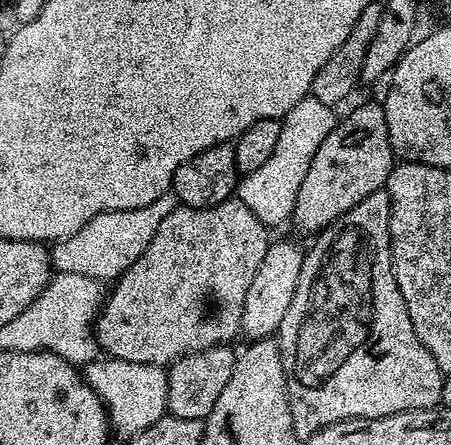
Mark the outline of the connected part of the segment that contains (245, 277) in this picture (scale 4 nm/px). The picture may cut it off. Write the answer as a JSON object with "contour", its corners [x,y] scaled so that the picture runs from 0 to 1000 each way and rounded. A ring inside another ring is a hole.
{"contour":[[[521,440],[466,465],[392,461],[390,472],[377,476],[377,485],[368,485],[368,494],[359,494],[350,521],[341,521],[341,539],[333,539],[333,548],[324,548],[324,566],[315,566],[315,575],[306,575],[306,584],[297,584],[297,593],[288,593],[288,602],[279,602],[279,611],[255,627],[251,643],[257,645],[237,654],[231,685],[222,690],[222,706],[213,712],[208,735],[215,780],[244,804],[288,809],[297,818],[341,818],[370,825],[392,804],[415,796],[512,771],[517,766],[512,760],[532,751],[537,683],[545,683],[545,647],[554,647],[554,638],[563,629],[563,611],[572,611],[572,593],[581,593],[581,575],[590,575],[590,557],[599,542],[594,526],[599,526],[596,510],[585,508],[581,494],[572,494],[572,485],[563,485],[563,476],[554,476],[554,467],[545,467],[545,458],[537,458],[532,447]]]}

